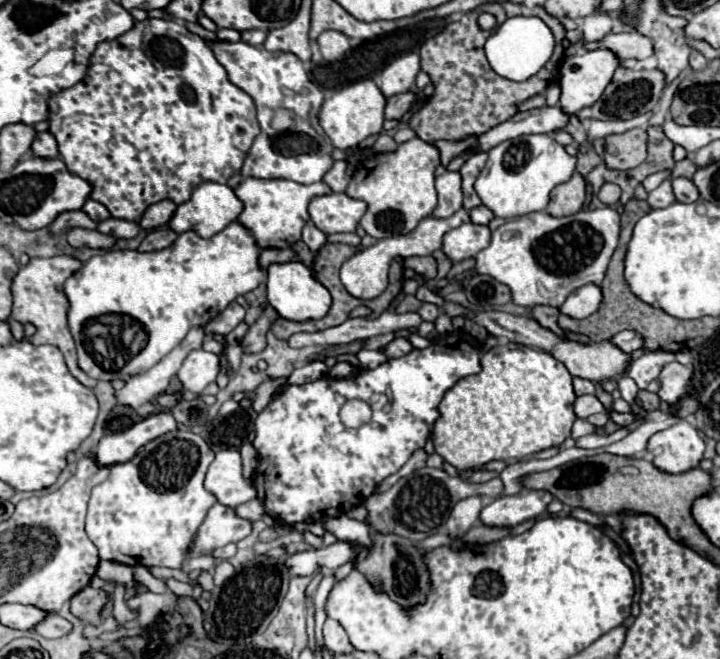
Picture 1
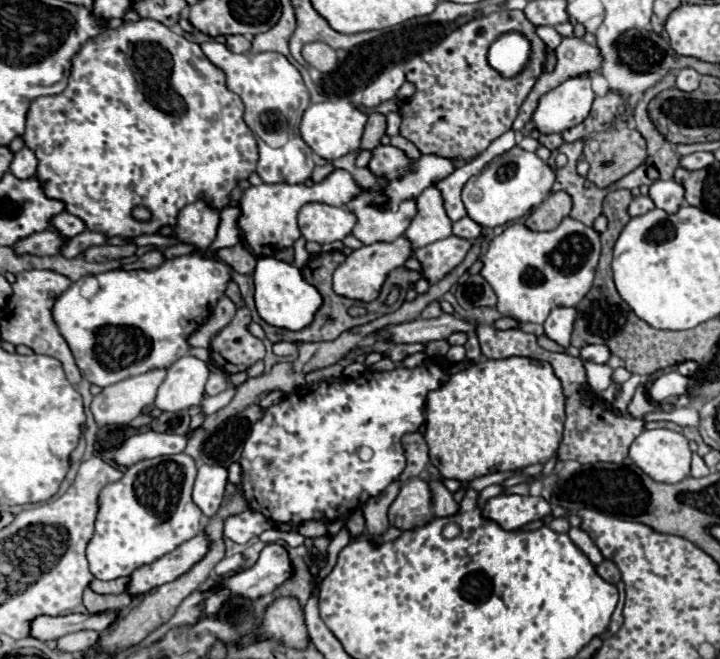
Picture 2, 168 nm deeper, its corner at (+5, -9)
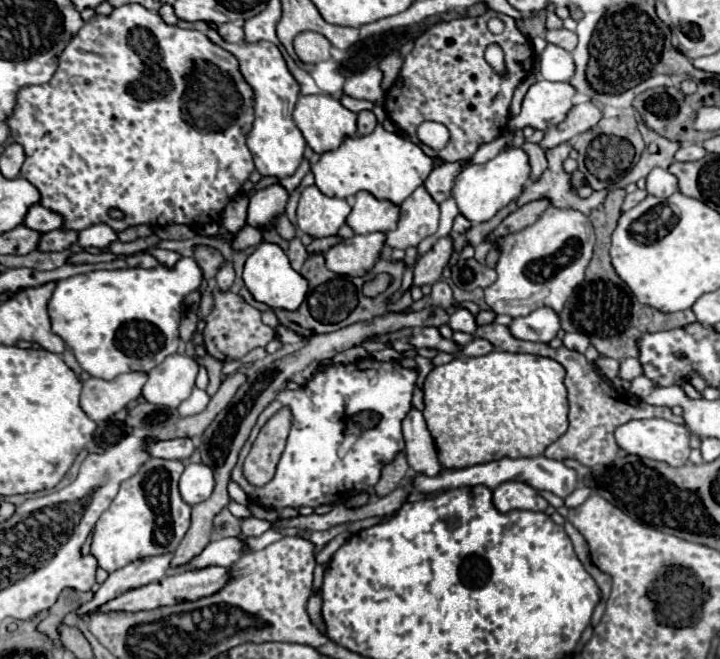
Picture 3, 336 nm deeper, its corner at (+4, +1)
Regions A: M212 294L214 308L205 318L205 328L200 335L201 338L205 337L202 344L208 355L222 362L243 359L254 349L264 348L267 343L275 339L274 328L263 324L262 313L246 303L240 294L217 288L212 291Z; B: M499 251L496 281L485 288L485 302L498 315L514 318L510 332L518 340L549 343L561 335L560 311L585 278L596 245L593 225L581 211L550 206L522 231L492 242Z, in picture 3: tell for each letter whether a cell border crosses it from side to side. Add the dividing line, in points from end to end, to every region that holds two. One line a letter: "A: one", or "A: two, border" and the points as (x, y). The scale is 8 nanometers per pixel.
A: one
B: two, border (559, 312), (549, 306), (541, 306), (524, 316), (514, 318)

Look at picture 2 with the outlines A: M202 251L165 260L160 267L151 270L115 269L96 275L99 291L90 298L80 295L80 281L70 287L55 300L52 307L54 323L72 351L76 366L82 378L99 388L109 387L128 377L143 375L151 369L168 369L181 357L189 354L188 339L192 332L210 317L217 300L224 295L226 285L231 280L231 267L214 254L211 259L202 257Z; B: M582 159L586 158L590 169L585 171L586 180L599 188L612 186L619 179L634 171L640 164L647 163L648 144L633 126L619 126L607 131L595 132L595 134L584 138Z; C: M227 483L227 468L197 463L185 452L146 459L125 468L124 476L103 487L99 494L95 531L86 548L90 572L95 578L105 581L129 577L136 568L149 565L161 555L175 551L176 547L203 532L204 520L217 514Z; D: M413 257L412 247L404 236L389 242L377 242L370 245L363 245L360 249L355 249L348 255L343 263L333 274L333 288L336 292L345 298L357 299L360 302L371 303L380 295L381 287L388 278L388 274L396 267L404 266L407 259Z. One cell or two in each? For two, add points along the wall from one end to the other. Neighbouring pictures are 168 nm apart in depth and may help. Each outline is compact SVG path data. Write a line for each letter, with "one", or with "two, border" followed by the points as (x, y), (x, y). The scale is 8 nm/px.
A: one
B: one
C: two, border (198, 463), (191, 488), (191, 500), (206, 518)
D: one

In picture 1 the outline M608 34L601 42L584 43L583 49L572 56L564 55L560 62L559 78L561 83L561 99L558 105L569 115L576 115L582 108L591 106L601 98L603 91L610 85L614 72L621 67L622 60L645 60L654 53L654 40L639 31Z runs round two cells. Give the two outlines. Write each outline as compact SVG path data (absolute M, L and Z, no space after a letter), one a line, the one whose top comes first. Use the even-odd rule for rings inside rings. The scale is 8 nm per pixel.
M631 29L632 32L621 32L608 34L601 42L584 43L583 50L594 50L599 47L609 48L622 60L637 59L645 60L654 53L654 40L644 36L639 31Z
M599 47L594 50L579 50L572 56L564 55L560 62L559 78L561 99L558 105L569 115L576 115L582 108L591 106L601 98L603 91L610 85L614 72L621 67L621 60L609 48Z

